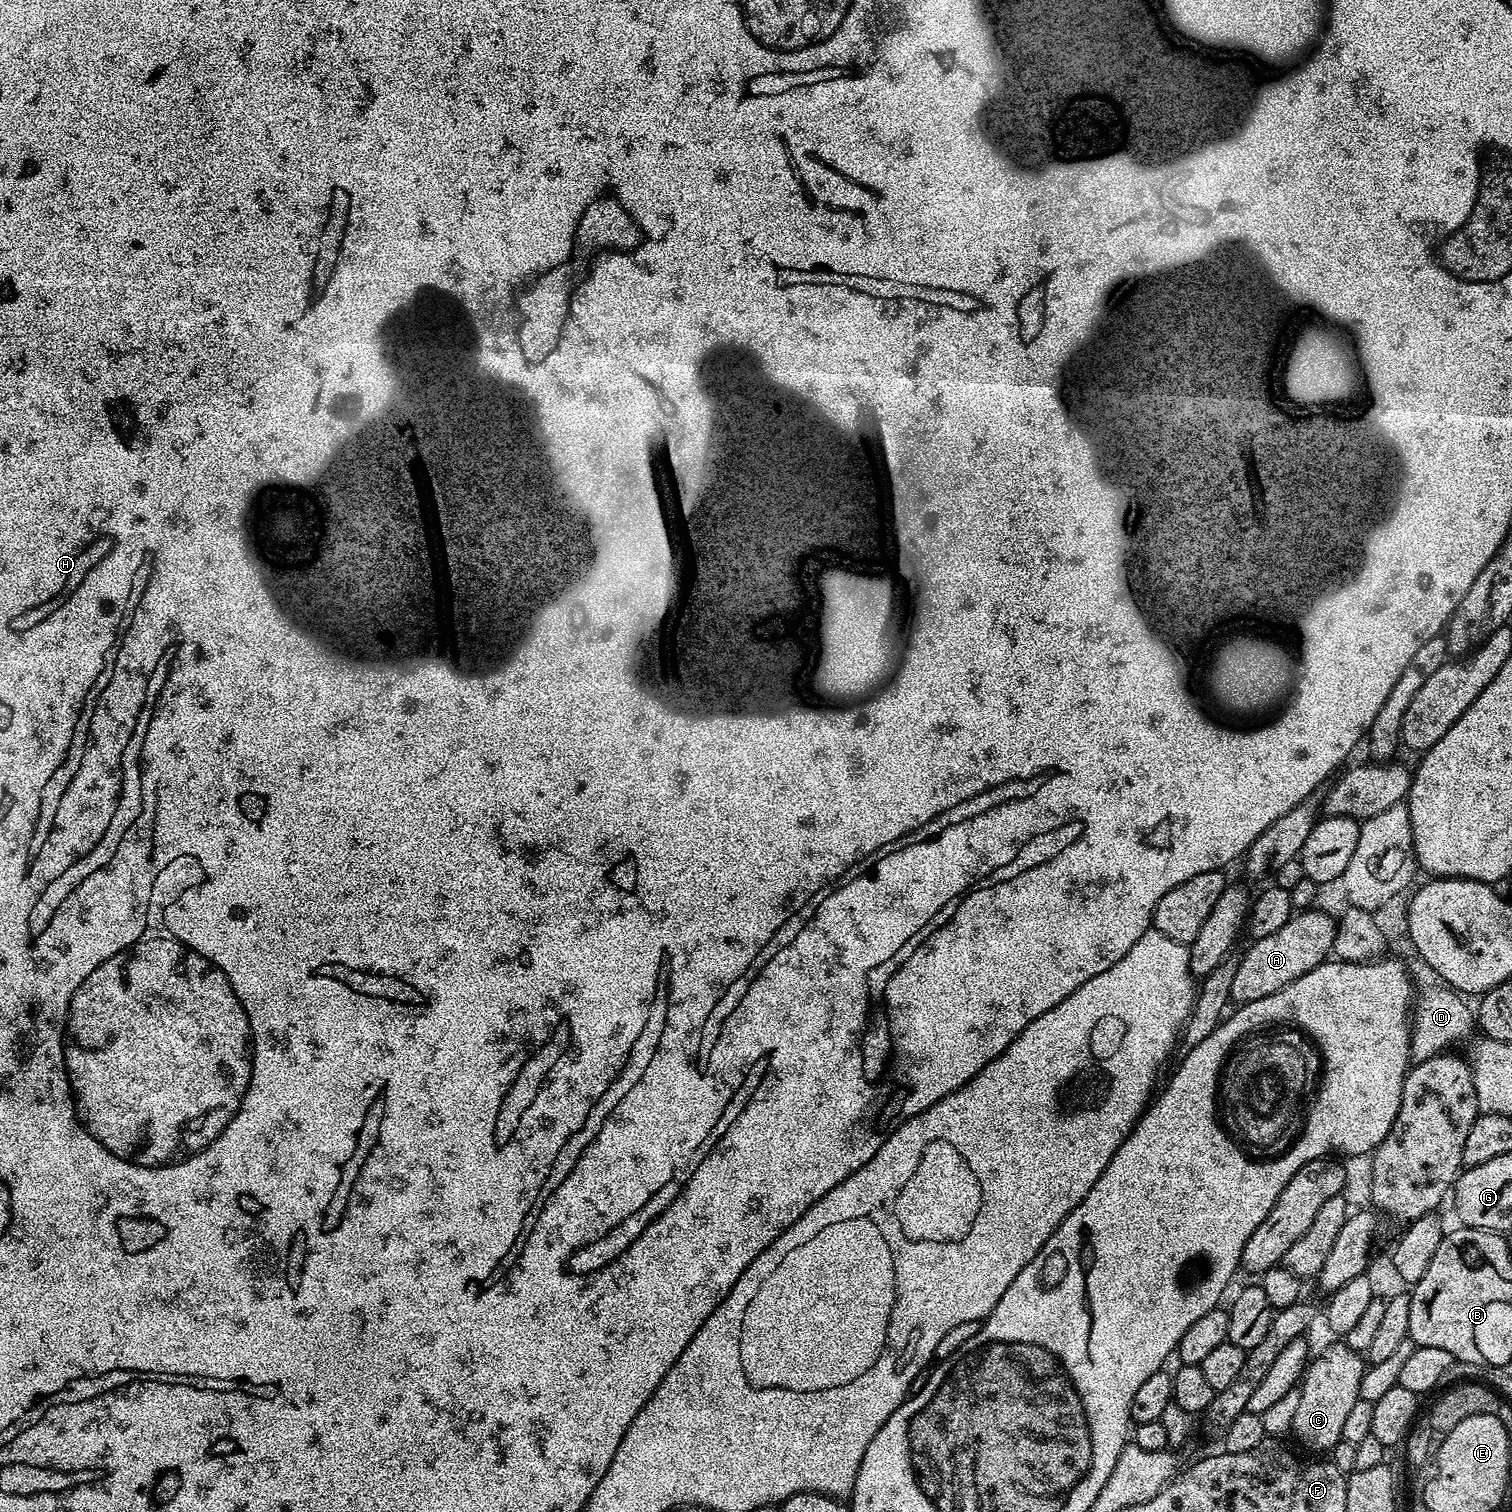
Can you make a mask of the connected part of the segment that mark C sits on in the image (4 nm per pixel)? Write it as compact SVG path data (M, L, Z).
M1336 1342L1340 1344L1328 1344L1320 1353L1313 1355L1307 1362L1303 1377L1298 1384L1300 1397L1298 1407L1294 1413L1291 1435L1297 1436L1308 1448L1313 1448L1313 1453L1324 1454L1333 1448L1339 1440L1342 1440L1342 1425L1346 1422L1350 1409L1354 1402L1360 1398L1360 1387L1362 1386L1362 1374L1366 1367L1366 1360L1361 1353L1356 1352L1346 1342Z

